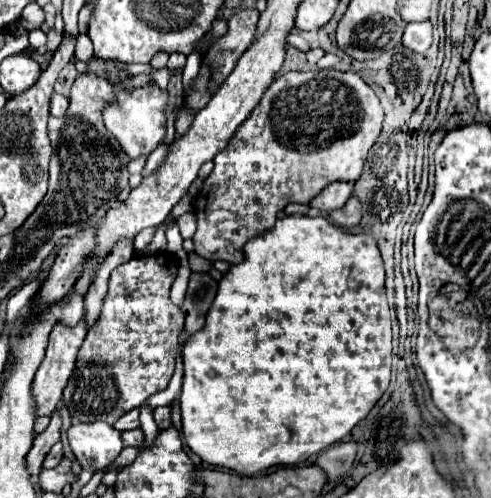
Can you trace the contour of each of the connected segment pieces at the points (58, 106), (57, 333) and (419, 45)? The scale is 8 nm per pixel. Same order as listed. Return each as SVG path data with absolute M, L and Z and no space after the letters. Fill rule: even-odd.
M53 94L51 96L51 116L63 116L67 112L69 100L61 94Z
M85 318L79 320L77 326L65 326L65 324L55 324L55 328L51 330L51 336L49 336L49 346L45 350L45 358L35 374L35 380L33 380L33 400L35 400L35 416L51 416L51 412L57 408L59 400L61 400L61 392L63 392L63 386L67 384L67 378L71 376L73 372L73 366L75 366L75 358L77 358L77 350L79 346L83 344L83 338L87 334L87 322Z
M429 20L411 22L403 32L403 46L407 46L413 52L425 52L431 46L431 40L433 40L433 28Z

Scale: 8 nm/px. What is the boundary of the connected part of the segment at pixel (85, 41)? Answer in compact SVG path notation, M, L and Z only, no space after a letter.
M79 34L77 36L77 46L75 46L75 58L79 58L81 62L85 62L87 58L93 56L93 46L91 46L91 40L85 36L85 34Z

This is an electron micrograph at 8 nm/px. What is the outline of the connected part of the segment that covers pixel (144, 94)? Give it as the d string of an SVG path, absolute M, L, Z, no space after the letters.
M109 78L107 82L115 90L115 100L105 102L103 106L103 120L107 130L117 138L123 152L131 160L137 160L139 156L149 156L163 142L167 134L167 116L165 116L167 96L169 96L167 90L161 90L153 80L149 80L141 88L121 88L117 86L117 82Z

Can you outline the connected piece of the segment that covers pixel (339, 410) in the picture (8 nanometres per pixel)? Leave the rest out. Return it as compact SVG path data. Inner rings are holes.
M285 216L277 220L271 230L263 236L253 238L245 246L245 262L233 266L219 282L217 296L207 312L207 322L203 330L189 336L183 346L183 388L179 396L181 424L187 446L207 464L229 468L237 474L251 476L269 466L285 466L305 462L309 456L319 454L333 442L341 440L351 428L361 422L381 394L389 386L391 372L391 316L385 296L385 270L379 248L369 234L349 234L325 218L309 216Z

